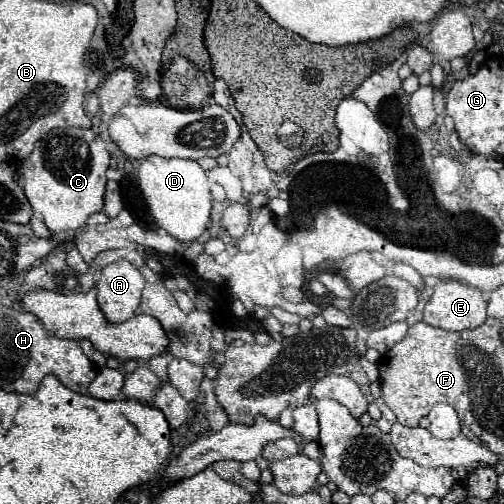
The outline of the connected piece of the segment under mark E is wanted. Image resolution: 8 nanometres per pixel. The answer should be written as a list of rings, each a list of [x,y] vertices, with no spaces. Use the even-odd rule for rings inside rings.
[[[457,279],[437,283],[435,293],[425,305],[423,321],[447,331],[475,329],[487,319],[483,293]]]

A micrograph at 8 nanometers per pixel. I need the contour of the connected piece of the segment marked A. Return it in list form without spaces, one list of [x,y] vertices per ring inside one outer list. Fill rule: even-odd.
[[[115,261],[101,269],[97,279],[97,303],[111,323],[123,323],[139,309],[145,277],[129,261]]]

